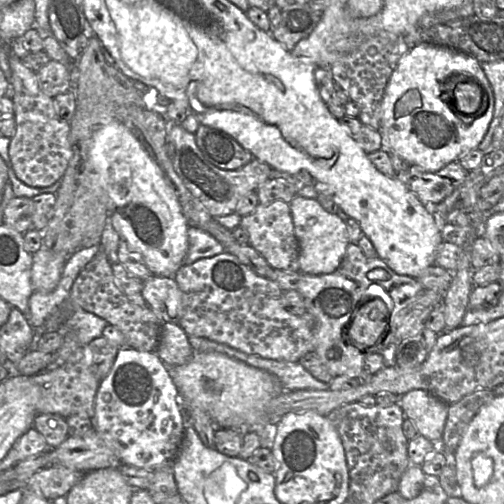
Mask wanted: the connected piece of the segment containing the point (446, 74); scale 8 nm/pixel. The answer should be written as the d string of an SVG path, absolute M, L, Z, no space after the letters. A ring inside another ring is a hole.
M419 43L399 59L381 103L383 147L410 165L434 172L478 147L494 110L494 94L481 62L458 50Z

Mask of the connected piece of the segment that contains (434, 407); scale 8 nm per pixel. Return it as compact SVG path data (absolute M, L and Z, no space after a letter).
M419 389L404 394L398 405L405 418L412 421L419 435L432 443L441 439L450 404Z

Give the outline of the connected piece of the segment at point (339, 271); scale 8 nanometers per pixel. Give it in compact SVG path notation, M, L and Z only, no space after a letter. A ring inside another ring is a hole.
M350 242L339 267L333 273L301 273L296 291L303 297L307 312L316 320L313 331L314 352L329 374L332 377L345 375L357 378L368 355L380 354L395 342L395 332L402 321L401 312L424 291L424 288L416 278L396 274L380 258L366 257L357 243Z

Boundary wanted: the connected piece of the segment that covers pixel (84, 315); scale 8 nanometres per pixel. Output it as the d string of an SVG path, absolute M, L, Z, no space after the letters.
M81 307L73 309L69 319L64 323L63 332L73 332L80 345L88 345L94 338L102 334L108 322L94 313Z

